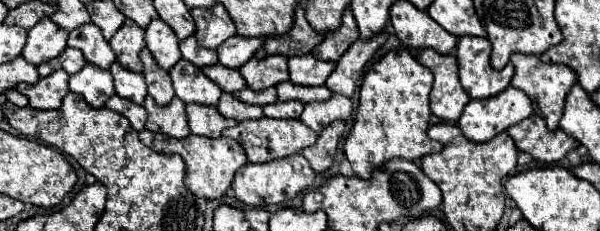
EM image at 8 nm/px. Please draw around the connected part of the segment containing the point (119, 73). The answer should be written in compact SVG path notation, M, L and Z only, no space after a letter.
M114 63L110 67L110 73L114 77L116 95L120 95L124 99L130 99L132 103L138 103L138 105L144 103L144 97L148 93L146 93L146 81L144 81L142 73L132 73L118 63Z

